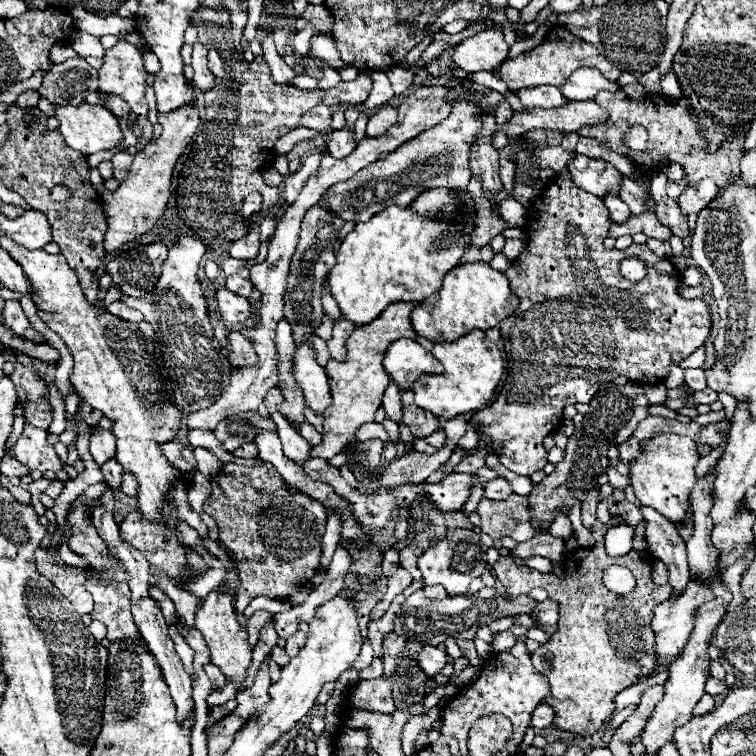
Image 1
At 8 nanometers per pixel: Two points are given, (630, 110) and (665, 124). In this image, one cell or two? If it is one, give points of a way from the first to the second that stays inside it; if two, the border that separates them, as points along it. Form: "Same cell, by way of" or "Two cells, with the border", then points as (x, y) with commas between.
Same cell, by way of (660, 118)

